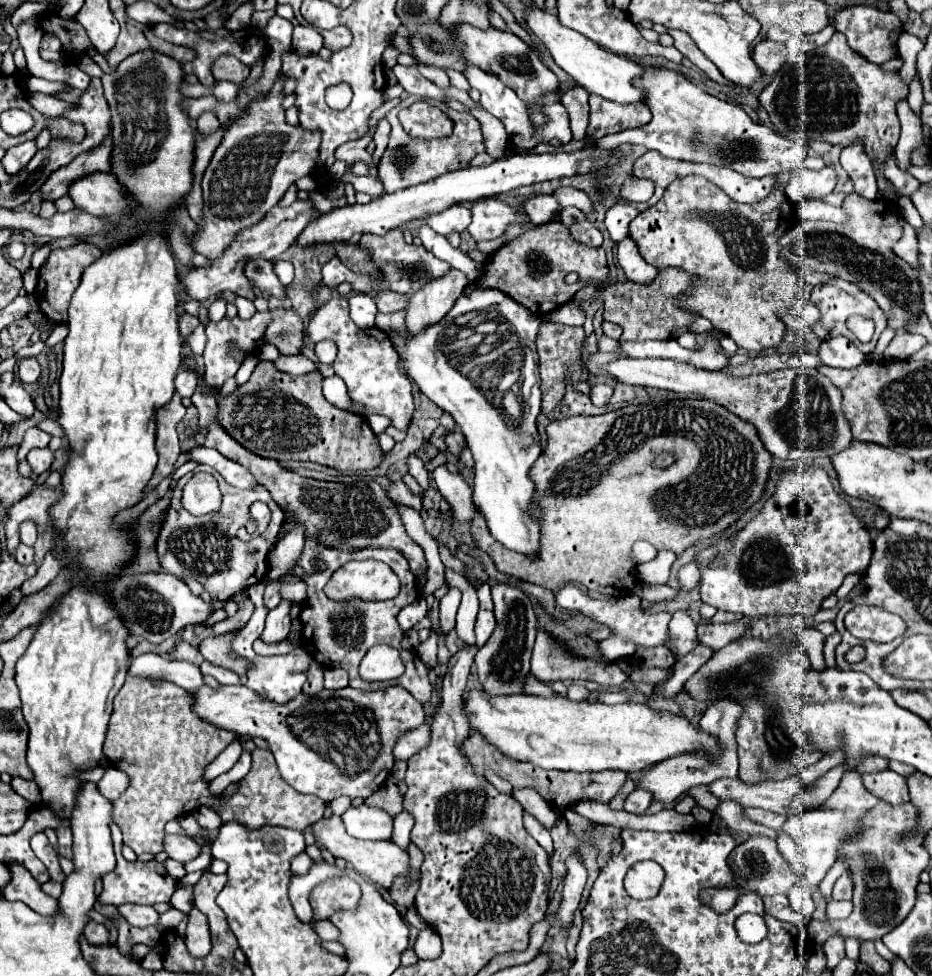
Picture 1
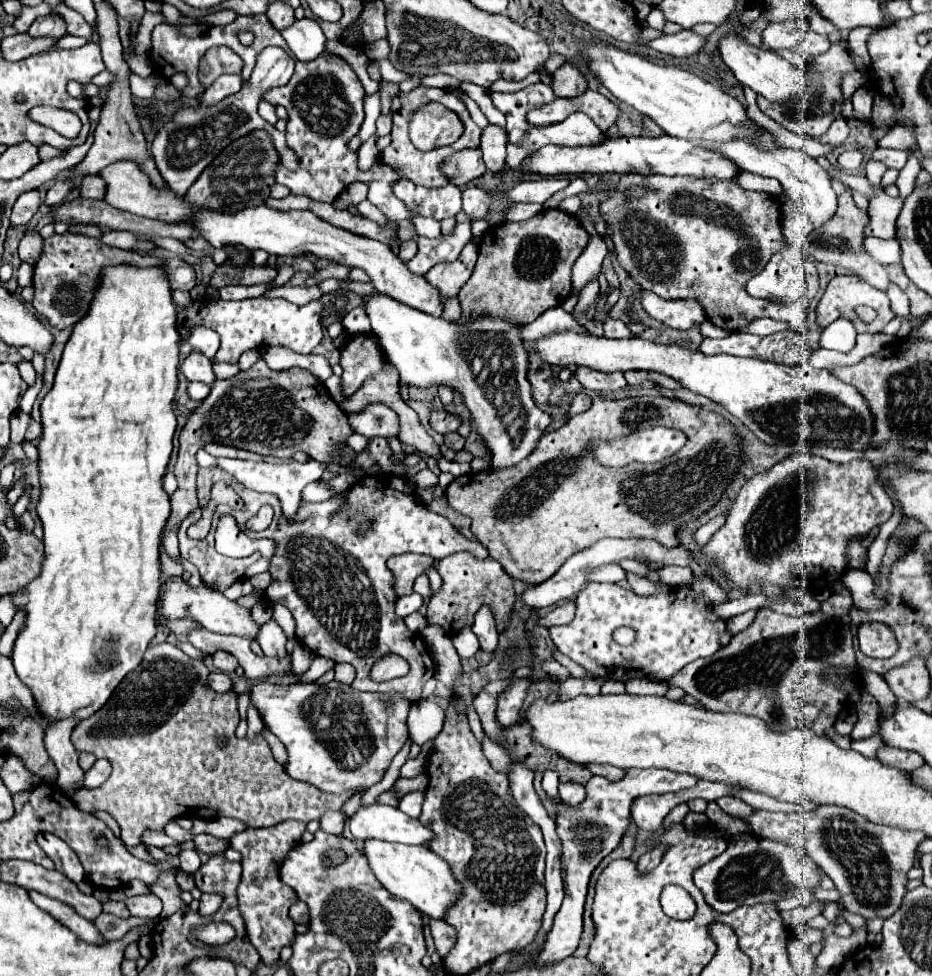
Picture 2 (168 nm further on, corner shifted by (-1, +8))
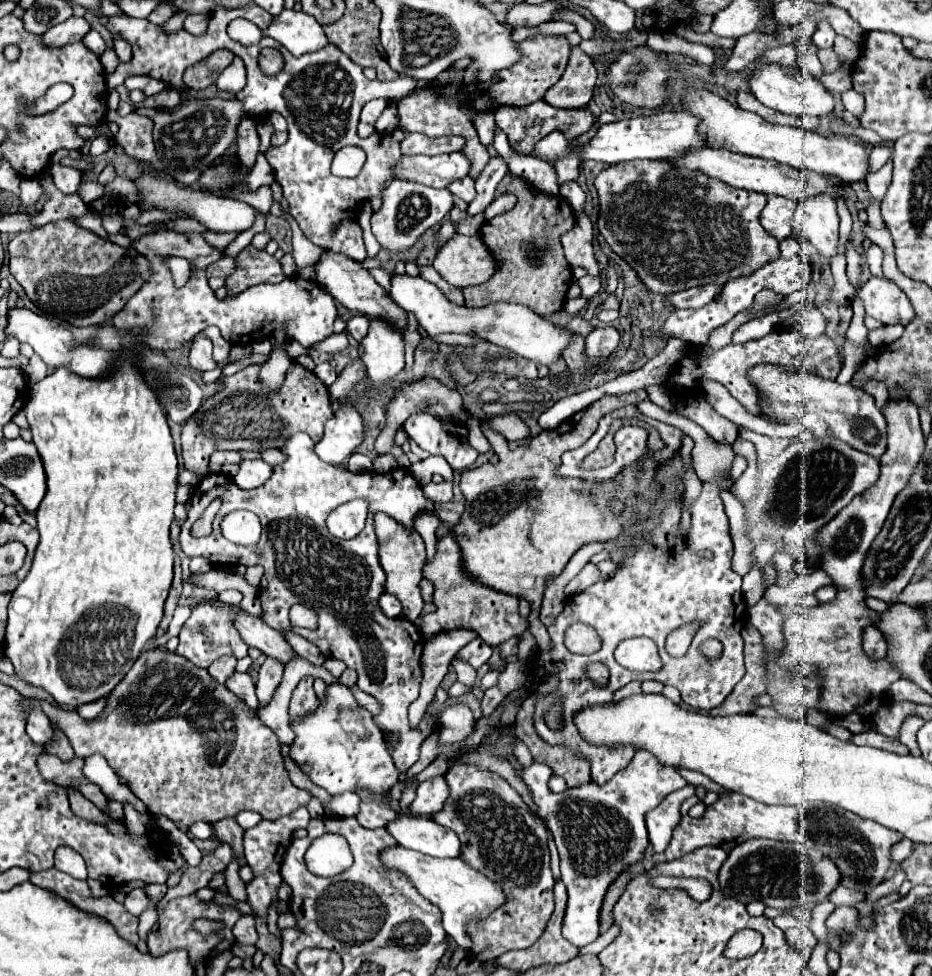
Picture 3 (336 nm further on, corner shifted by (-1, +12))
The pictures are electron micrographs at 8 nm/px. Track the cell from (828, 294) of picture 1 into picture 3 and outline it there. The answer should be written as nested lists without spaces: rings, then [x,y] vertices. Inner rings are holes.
[[[869,278],[857,288],[857,298],[865,306],[865,314],[877,318],[883,324],[909,324],[913,318],[913,308],[905,292],[881,278]]]

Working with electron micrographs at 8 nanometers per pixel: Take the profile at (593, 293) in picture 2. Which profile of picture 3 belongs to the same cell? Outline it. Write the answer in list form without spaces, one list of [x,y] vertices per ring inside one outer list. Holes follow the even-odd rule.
[[[585,214],[577,216],[575,228],[561,236],[561,244],[565,258],[573,268],[581,266],[591,276],[599,276],[599,262],[593,254],[593,224]]]

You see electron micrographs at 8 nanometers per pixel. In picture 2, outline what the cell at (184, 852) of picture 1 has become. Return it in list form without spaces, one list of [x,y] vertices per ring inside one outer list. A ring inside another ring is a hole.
[[[199,834],[195,836],[195,847],[201,852],[213,855],[225,852],[229,848],[229,842],[225,842],[223,838],[215,838],[211,834]]]

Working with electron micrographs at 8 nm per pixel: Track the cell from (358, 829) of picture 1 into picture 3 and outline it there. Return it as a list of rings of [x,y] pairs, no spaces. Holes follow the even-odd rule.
[[[399,814],[395,820],[387,822],[385,830],[389,830],[389,834],[397,840],[397,844],[429,856],[455,858],[459,856],[461,850],[457,834],[425,816],[417,818]]]

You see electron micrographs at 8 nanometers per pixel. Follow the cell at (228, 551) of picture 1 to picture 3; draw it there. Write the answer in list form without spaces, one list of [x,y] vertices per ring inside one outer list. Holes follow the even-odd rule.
[[[305,432],[293,434],[293,438],[289,438],[289,444],[285,444],[285,450],[281,450],[283,454],[287,454],[287,462],[277,466],[269,482],[253,490],[241,490],[227,476],[207,476],[201,484],[197,484],[193,508],[189,512],[189,518],[181,526],[181,548],[185,556],[203,556],[213,566],[219,564],[219,568],[229,570],[237,564],[261,564],[265,566],[265,578],[271,574],[277,576],[273,584],[271,580],[265,582],[269,582],[269,590],[281,586],[283,592],[287,588],[285,600],[261,606],[261,618],[271,628],[289,628],[289,608],[293,604],[303,604],[315,610],[319,618],[315,630],[293,630],[305,640],[313,642],[325,658],[343,660],[347,668],[357,672],[357,686],[381,702],[383,710],[379,716],[375,716],[375,722],[385,732],[385,740],[389,752],[393,754],[395,766],[401,772],[405,772],[417,762],[421,742],[431,732],[435,732],[433,724],[419,722],[415,728],[411,728],[407,722],[407,706],[419,696],[419,684],[423,678],[419,660],[425,640],[405,618],[387,618],[385,614],[381,614],[379,594],[385,592],[385,572],[379,564],[379,542],[375,534],[373,516],[377,512],[385,512],[403,528],[415,530],[415,518],[421,512],[435,514],[435,506],[429,498],[425,498],[419,482],[411,476],[411,472],[403,468],[397,468],[387,474],[349,472],[345,468],[335,468],[321,462],[313,446],[313,440]],[[215,496],[227,498],[227,506],[221,510],[221,516],[225,514],[225,510],[237,510],[239,502],[245,502],[245,510],[251,510],[259,516],[263,524],[261,554],[257,552],[257,546],[245,548],[227,542],[223,534],[219,534],[219,524],[213,526],[213,532],[207,538],[193,538],[189,534],[193,522],[201,516],[201,512],[209,506],[209,502]],[[359,496],[369,498],[371,502],[367,524],[361,530],[361,534],[357,534],[351,540],[339,540],[331,536],[325,526],[329,512]]]

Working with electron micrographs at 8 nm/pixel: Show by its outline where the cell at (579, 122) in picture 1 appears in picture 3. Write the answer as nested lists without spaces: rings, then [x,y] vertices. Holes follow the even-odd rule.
[[[575,46],[561,80],[545,92],[543,100],[557,108],[583,108],[593,96],[595,80],[597,70],[593,60]]]

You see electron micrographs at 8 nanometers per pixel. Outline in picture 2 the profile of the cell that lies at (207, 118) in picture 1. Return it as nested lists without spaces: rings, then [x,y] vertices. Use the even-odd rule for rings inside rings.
[[[225,74],[221,78],[217,78],[203,94],[203,100],[201,100],[201,106],[211,106],[211,104],[217,104],[221,102],[223,98],[231,96],[231,94],[237,94],[243,86],[243,78],[239,74]]]

